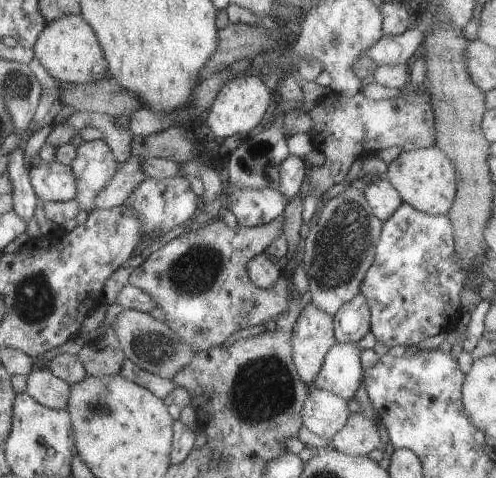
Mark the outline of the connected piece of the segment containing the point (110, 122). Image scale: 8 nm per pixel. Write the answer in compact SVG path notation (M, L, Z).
M76 111L65 124L70 124L70 126L75 126L80 130L85 126L98 128L103 133L103 139L108 143L110 150L121 166L132 155L134 134L130 128L126 130L122 126L119 127L115 120L116 117L104 113Z

